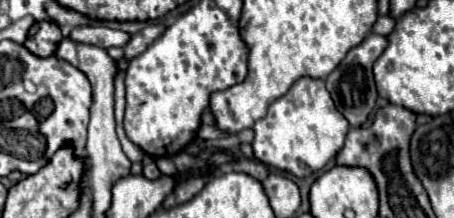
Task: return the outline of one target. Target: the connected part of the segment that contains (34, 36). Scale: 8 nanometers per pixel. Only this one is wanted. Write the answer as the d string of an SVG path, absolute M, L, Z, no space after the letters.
M44 19L32 25L24 45L30 49L30 53L38 57L50 57L56 53L60 41L62 41L60 27L52 19Z

